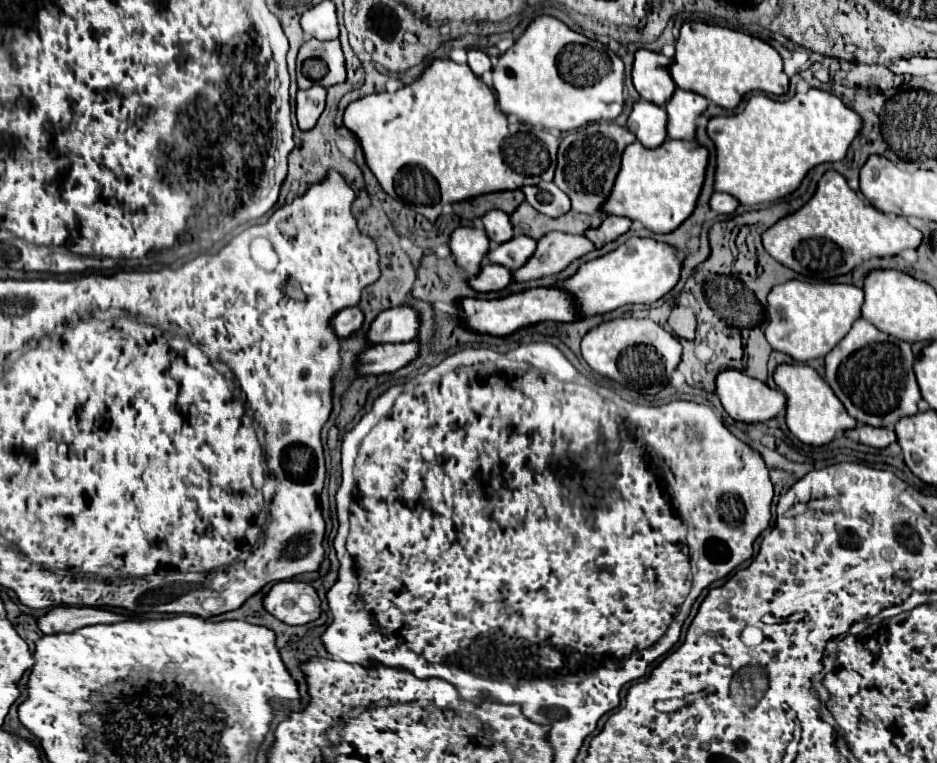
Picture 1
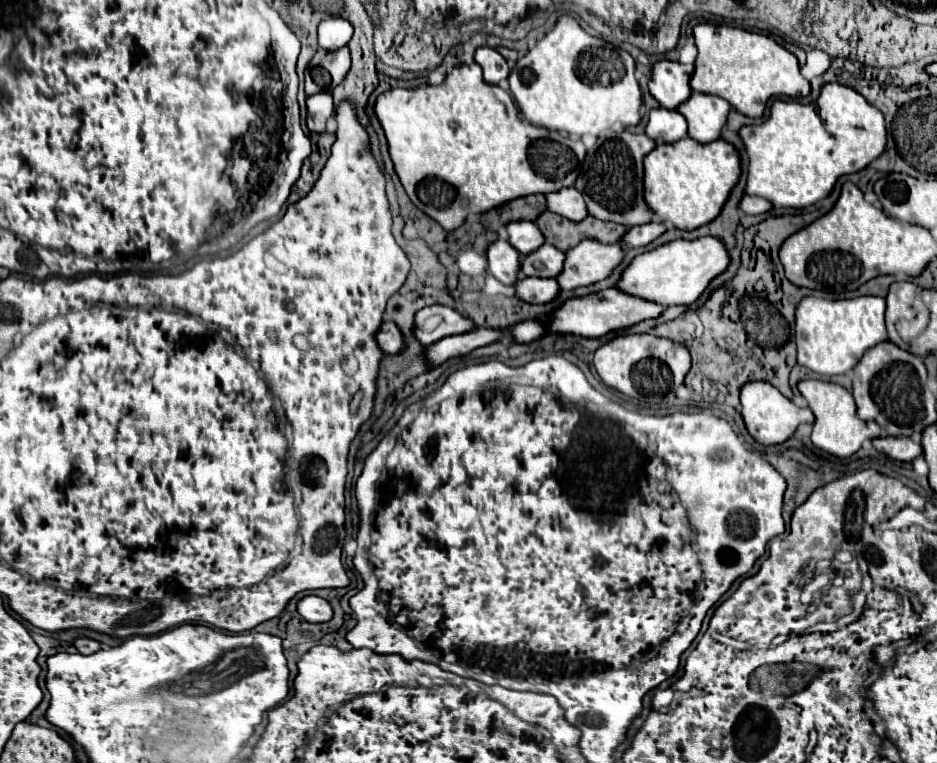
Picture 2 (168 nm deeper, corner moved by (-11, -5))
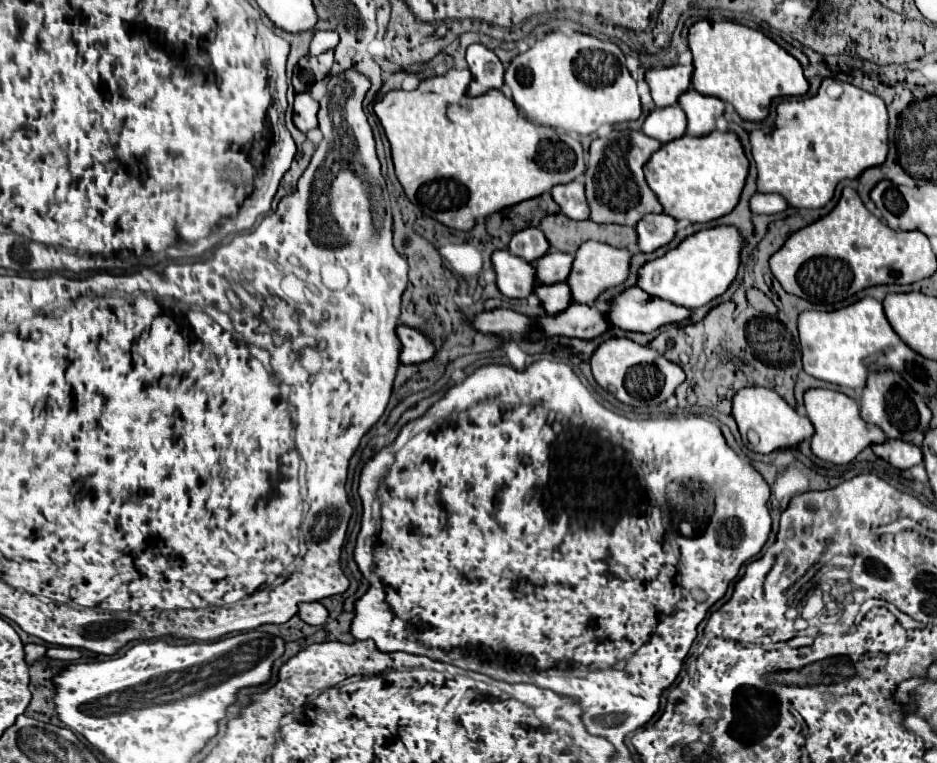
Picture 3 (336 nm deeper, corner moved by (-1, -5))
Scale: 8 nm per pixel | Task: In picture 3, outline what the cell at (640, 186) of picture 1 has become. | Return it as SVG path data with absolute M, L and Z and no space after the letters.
M711 131L709 135L703 135L703 137L683 135L675 141L665 143L657 153L653 153L649 163L645 165L647 183L663 203L665 213L673 215L675 219L689 219L691 223L707 223L731 213L739 203L747 175L749 175L749 159L743 151L739 137L731 131L725 131L725 133Z

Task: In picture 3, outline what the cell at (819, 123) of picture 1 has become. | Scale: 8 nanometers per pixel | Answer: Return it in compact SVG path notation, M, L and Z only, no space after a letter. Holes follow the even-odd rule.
M825 79L815 97L783 101L777 107L773 129L751 133L753 159L759 171L757 189L783 195L791 207L825 207L839 181L857 179L865 169L885 163L889 151L887 119L887 105L879 95L835 79ZM831 85L839 85L837 95L829 89Z

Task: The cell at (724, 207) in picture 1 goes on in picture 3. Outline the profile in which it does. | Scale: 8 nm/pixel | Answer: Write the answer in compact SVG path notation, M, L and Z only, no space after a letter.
M755 193L751 199L751 211L753 213L765 213L765 215L773 215L773 213L781 213L785 211L789 205L781 195L775 193Z

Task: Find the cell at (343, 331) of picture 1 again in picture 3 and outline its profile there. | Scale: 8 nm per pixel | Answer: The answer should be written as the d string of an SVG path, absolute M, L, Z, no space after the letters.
M399 325L397 335L403 343L401 363L425 363L435 357L435 353L437 353L435 345L431 343L431 339L425 333L411 329L407 325Z

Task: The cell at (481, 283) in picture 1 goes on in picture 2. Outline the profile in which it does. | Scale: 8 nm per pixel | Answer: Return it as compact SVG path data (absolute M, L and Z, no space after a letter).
M525 277L525 279L519 279L517 283L513 283L513 289L515 289L517 297L527 303L549 303L557 295L559 285L555 279Z

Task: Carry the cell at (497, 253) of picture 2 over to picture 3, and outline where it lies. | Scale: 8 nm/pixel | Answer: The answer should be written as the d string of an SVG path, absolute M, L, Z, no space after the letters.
M509 251L493 253L497 287L509 299L525 299L535 291L535 267Z

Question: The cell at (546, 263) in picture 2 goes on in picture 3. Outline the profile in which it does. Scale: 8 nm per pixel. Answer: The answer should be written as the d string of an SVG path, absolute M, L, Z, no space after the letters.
M549 251L549 255L539 259L539 263L537 263L539 283L555 285L555 283L567 281L567 275L571 273L571 263L573 263L573 255Z

